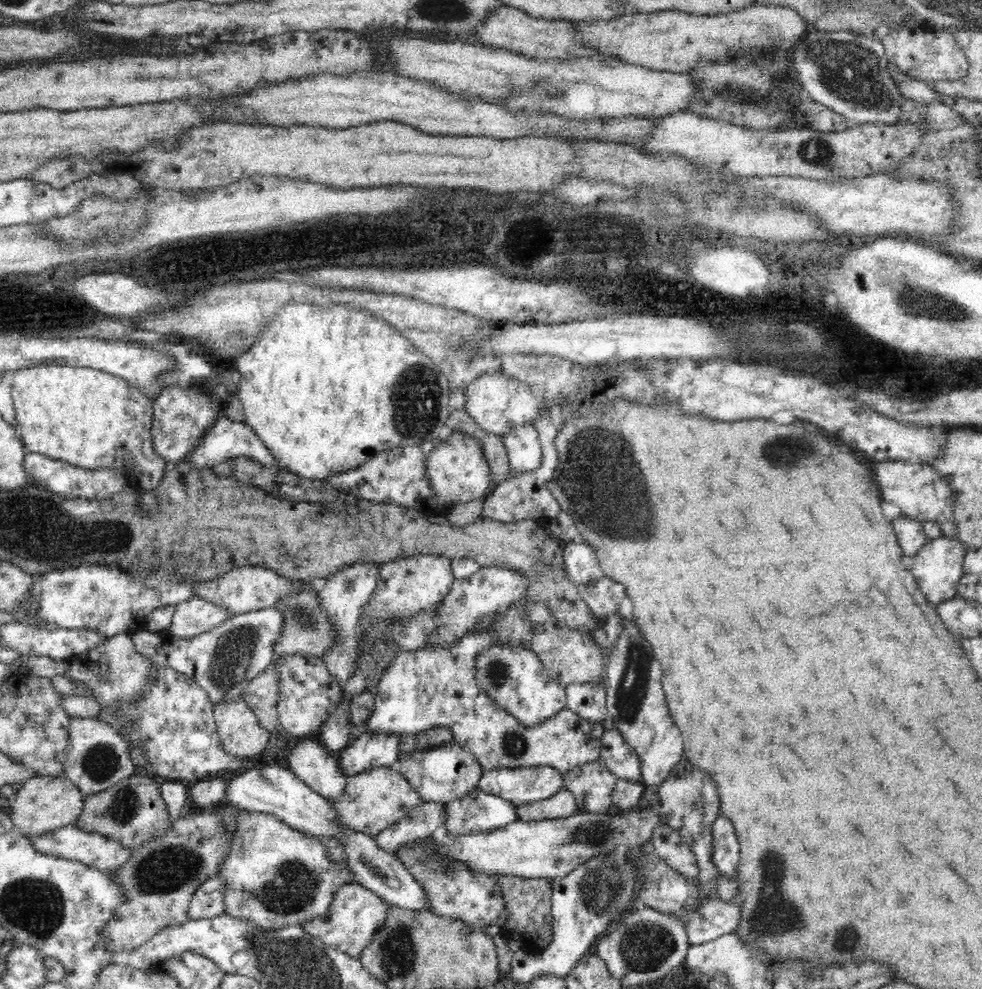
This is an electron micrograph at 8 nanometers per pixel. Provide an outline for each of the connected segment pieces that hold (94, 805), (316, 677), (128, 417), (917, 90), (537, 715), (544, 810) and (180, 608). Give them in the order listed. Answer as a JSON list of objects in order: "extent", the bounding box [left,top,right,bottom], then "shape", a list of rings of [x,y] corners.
[{"extent":[75,776,170,849],"shape":[[[153,776],[124,778],[111,788],[88,795],[84,800],[82,816],[75,825],[122,841],[132,849],[143,841],[156,837],[156,834],[164,834],[165,826],[170,822],[161,786],[162,784],[158,784]]]},{"extent":[278,657,347,738],"shape":[[[286,657],[279,668],[281,674],[280,700],[278,701],[279,724],[284,733],[300,738],[317,733],[325,725],[340,702],[347,701],[343,685],[328,670],[324,658],[307,659]]]},{"extent":[11,358,172,488],"shape":[[[44,358],[34,366],[24,366],[13,372],[11,383],[15,426],[28,452],[46,454],[56,461],[64,460],[76,466],[100,468],[122,466],[130,469],[133,486],[157,488],[172,462],[156,452],[152,435],[154,403],[142,391],[133,388],[124,378],[92,366],[72,366]]]},{"extent":[886,60,941,102],"shape":[[[888,60],[886,62],[886,69],[888,69],[892,81],[896,83],[899,94],[916,102],[930,102],[930,100],[934,99],[940,100],[941,96],[936,91],[932,91],[932,87],[928,85],[928,82],[912,78],[909,74],[902,72],[897,62]]]},{"extent":[474,641,566,726],"shape":[[[493,641],[488,648],[476,654],[474,673],[478,689],[486,693],[497,707],[503,708],[506,714],[514,716],[525,726],[545,721],[566,707],[565,687],[545,667],[540,655],[522,642]]]},{"extent":[518,789,579,820],"shape":[[[567,789],[547,800],[527,803],[519,808],[518,815],[521,820],[564,819],[579,813],[578,801]]]},{"extent":[167,596,228,639],"shape":[[[192,596],[176,605],[167,631],[170,636],[178,639],[196,638],[220,626],[228,617],[226,609]]]}]

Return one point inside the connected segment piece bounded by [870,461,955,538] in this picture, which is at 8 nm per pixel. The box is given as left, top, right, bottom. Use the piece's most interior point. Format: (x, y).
(915, 487)

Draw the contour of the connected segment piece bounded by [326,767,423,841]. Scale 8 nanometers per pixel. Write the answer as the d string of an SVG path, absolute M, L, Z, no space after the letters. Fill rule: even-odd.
M378 767L363 774L347 778L342 795L338 798L326 798L333 809L333 824L346 830L364 833L375 841L383 830L392 827L400 818L407 816L422 797L417 794L408 780L401 776L396 767Z

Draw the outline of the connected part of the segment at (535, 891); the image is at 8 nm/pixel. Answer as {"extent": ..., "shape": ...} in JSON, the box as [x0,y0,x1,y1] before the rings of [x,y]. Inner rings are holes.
{"extent":[497,877,553,952],"shape":[[[502,877],[497,880],[506,895],[506,906],[510,919],[505,935],[517,940],[524,951],[542,952],[553,939],[553,920],[551,898],[553,884],[548,878]]]}

